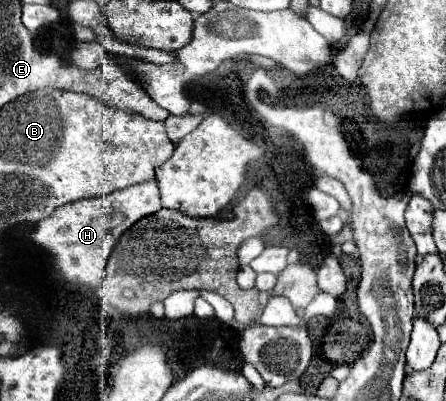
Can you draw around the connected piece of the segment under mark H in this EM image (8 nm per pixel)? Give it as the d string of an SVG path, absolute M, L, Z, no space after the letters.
M152 178L148 182L130 186L126 190L110 192L100 198L92 200L88 198L82 202L74 202L70 206L60 206L50 218L44 218L42 222L36 224L30 238L52 254L54 268L58 276L62 276L62 280L98 288L104 280L106 260L116 240L122 236L122 232L128 230L142 216L154 214L160 208L162 200L160 200L158 180Z

